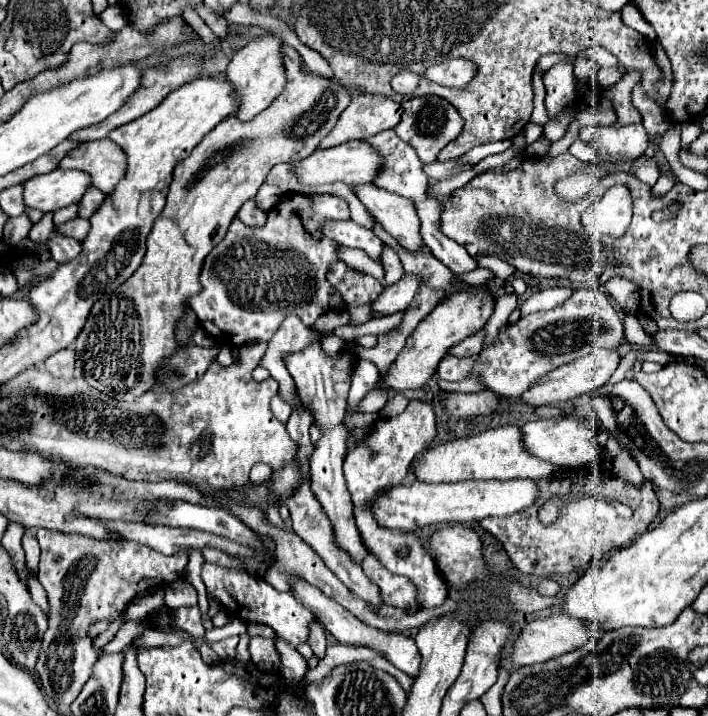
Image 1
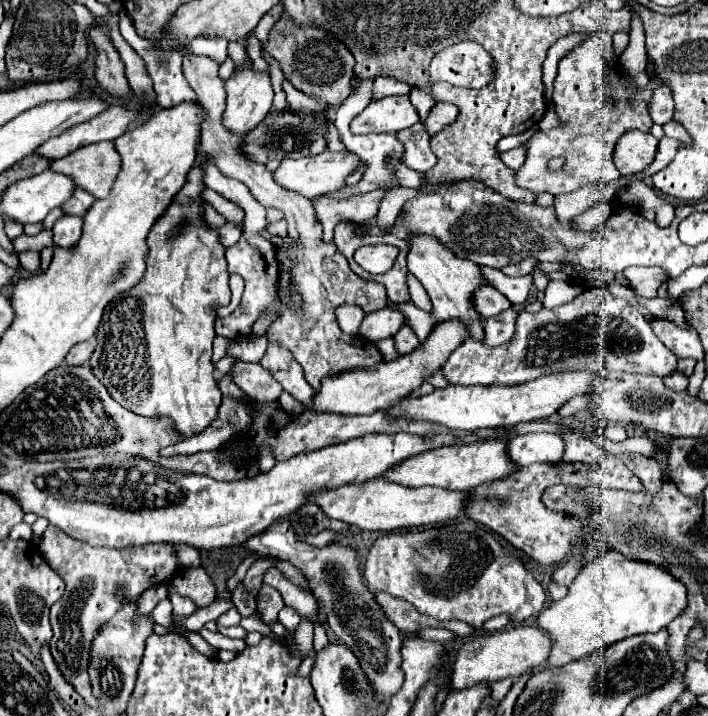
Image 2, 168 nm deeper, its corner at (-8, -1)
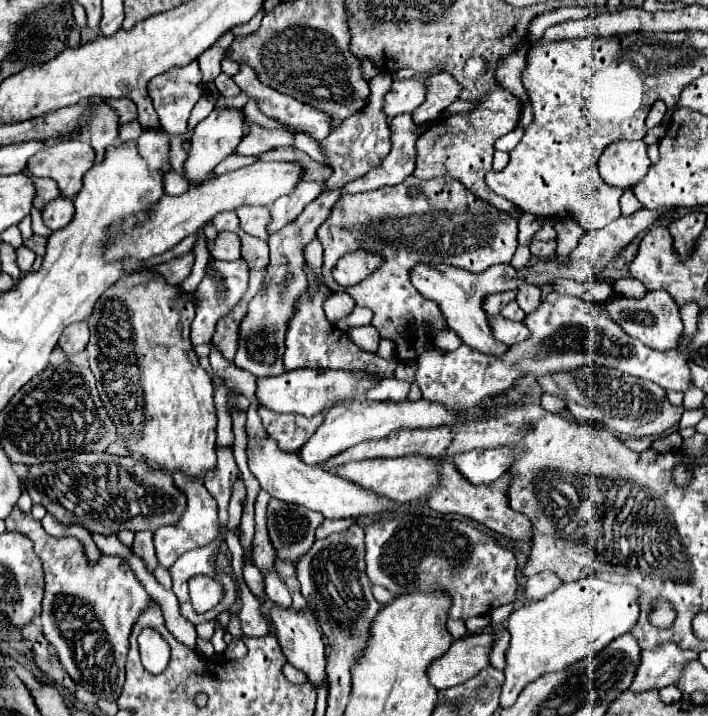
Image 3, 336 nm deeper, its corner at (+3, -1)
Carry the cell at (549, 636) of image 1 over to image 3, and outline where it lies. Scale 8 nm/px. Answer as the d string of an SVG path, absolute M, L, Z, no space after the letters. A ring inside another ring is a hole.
M479 632L455 640L451 648L429 666L429 682L441 692L477 676L491 664L489 658L495 638L493 632Z

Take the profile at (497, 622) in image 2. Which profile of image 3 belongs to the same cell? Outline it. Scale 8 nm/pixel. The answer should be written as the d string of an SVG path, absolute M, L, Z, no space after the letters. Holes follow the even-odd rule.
M505 604L505 606L499 606L499 608L495 608L491 614L489 614L489 618L491 618L491 624L503 624L507 618L509 618L509 614L513 612L513 604Z

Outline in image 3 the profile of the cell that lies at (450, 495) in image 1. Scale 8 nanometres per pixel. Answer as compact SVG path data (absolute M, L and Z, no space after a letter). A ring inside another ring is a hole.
M273 438L249 440L247 458L249 458L249 468L255 474L255 478L259 480L261 488L267 490L273 498L321 512L329 520L337 520L337 518L357 520L363 516L375 516L375 514L383 514L387 510L399 508L399 504L395 500L383 498L381 494L367 490L367 488L359 486L357 482L351 482L337 474L329 474L321 466L309 466L309 464L301 462L295 454L289 454L289 452L283 452L281 448L277 448L277 442L273 442Z

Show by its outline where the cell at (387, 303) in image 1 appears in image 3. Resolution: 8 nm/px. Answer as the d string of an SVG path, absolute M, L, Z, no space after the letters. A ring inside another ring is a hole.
M371 324L367 326L353 326L347 330L349 338L353 338L353 342L357 346L361 346L361 350L369 350L369 352L377 352L377 346L379 346L379 330L373 328Z

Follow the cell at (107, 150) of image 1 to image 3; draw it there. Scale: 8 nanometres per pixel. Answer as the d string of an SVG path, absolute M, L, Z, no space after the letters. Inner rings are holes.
M83 127L69 142L59 142L53 150L29 158L27 172L55 180L65 198L75 198L83 186L83 176L93 164L95 152L91 148L89 131Z

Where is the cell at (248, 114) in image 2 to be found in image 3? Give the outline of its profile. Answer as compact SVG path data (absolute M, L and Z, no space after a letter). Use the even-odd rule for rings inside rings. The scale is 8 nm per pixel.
M225 106L223 108L215 108L205 120L201 120L195 126L195 132L193 132L193 138L191 138L191 152L189 152L187 162L185 162L187 180L189 182L203 182L207 172L211 172L223 158L233 154L237 144L243 138L243 126L245 126L243 110L225 108Z

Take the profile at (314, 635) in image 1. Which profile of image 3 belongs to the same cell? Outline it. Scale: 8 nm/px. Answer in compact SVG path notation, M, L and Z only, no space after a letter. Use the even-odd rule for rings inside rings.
M259 490L259 496L254 503L255 535L253 537L253 562L263 572L271 572L275 550L271 544L267 529L267 504L269 494Z

